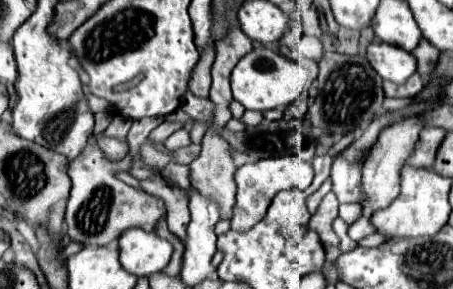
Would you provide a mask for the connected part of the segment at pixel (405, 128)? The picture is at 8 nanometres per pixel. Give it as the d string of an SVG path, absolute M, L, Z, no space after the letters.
M420 110L420 112L414 112L414 114L406 114L402 116L400 120L392 122L390 126L382 128L374 146L370 148L366 160L364 160L364 166L362 166L362 182L360 182L360 188L364 192L364 200L360 202L362 206L362 216L358 216L358 220L354 220L354 224L350 224L348 228L348 236L358 242L370 234L374 234L374 226L370 224L370 216L380 210L380 208L386 208L392 200L396 200L398 192L400 192L400 170L404 166L404 162L412 156L414 152L414 144L418 140L418 134L420 130L424 128L424 114L428 110Z

